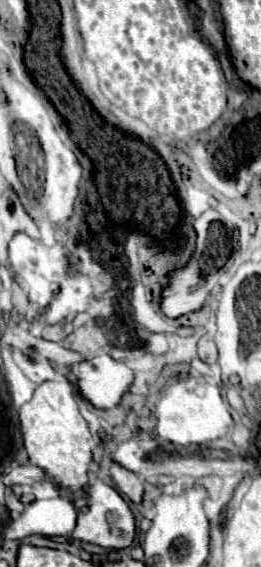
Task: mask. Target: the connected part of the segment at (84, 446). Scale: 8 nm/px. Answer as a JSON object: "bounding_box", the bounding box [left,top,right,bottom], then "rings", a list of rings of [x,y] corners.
{"bounding_box":[19,379,97,493],"rings":[[[67,379],[41,383],[33,397],[19,409],[19,421],[29,461],[41,467],[47,479],[57,483],[61,489],[85,493],[89,487],[89,469],[97,443],[87,421],[79,413],[77,395],[73,393],[71,383]]]}

